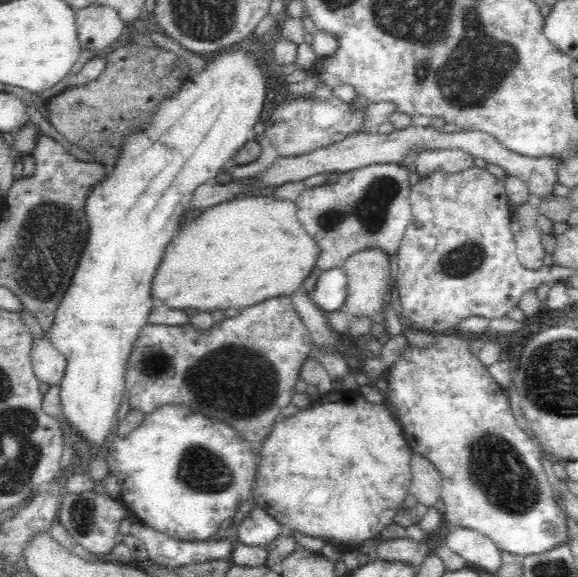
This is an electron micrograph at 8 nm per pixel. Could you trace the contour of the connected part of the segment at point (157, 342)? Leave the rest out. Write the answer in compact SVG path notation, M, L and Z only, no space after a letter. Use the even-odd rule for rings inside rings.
M286 294L241 309L233 318L208 329L197 328L191 323L179 326L148 323L141 328L126 364L124 394L131 410L137 409L145 415L163 405L187 405L191 413L199 412L207 418L223 420L242 439L261 442L272 430L282 409L291 404L301 367L311 350L309 330L299 319Z

